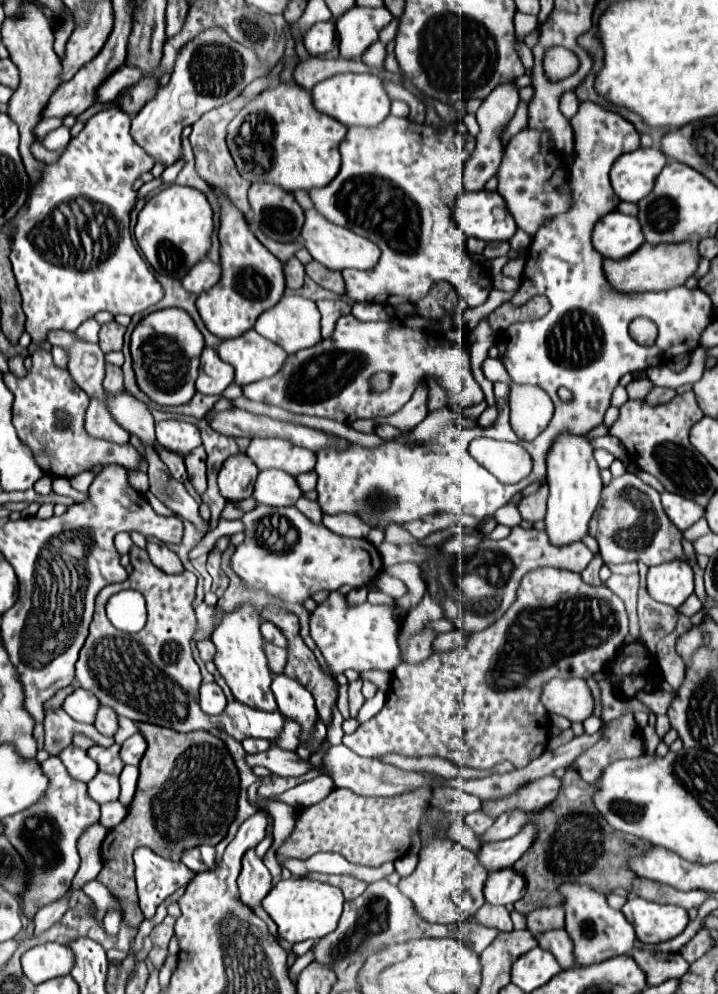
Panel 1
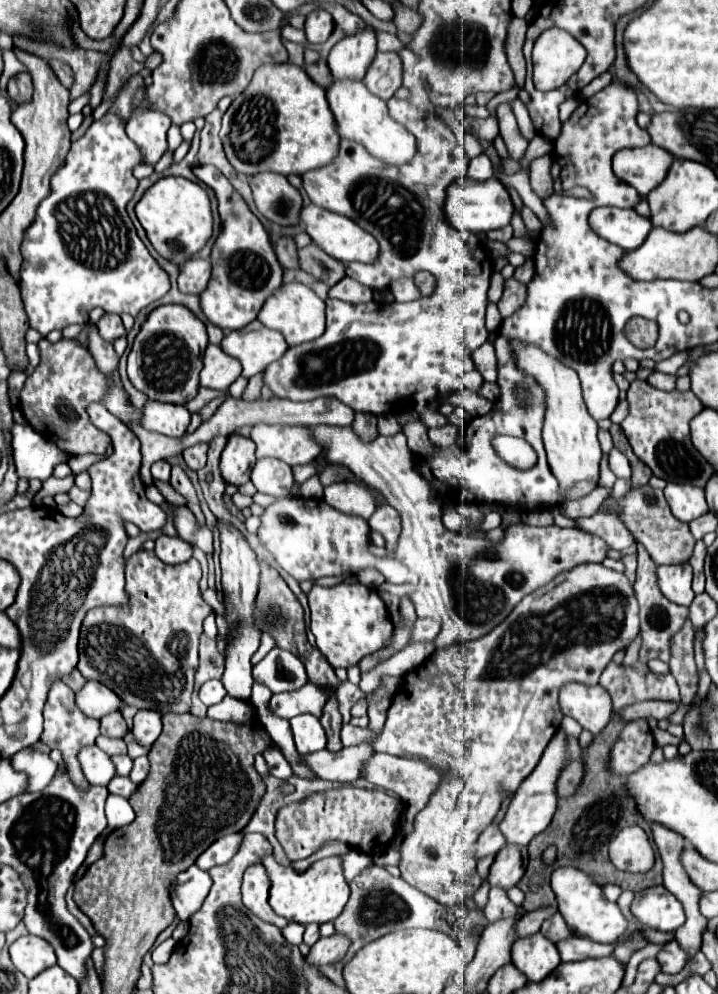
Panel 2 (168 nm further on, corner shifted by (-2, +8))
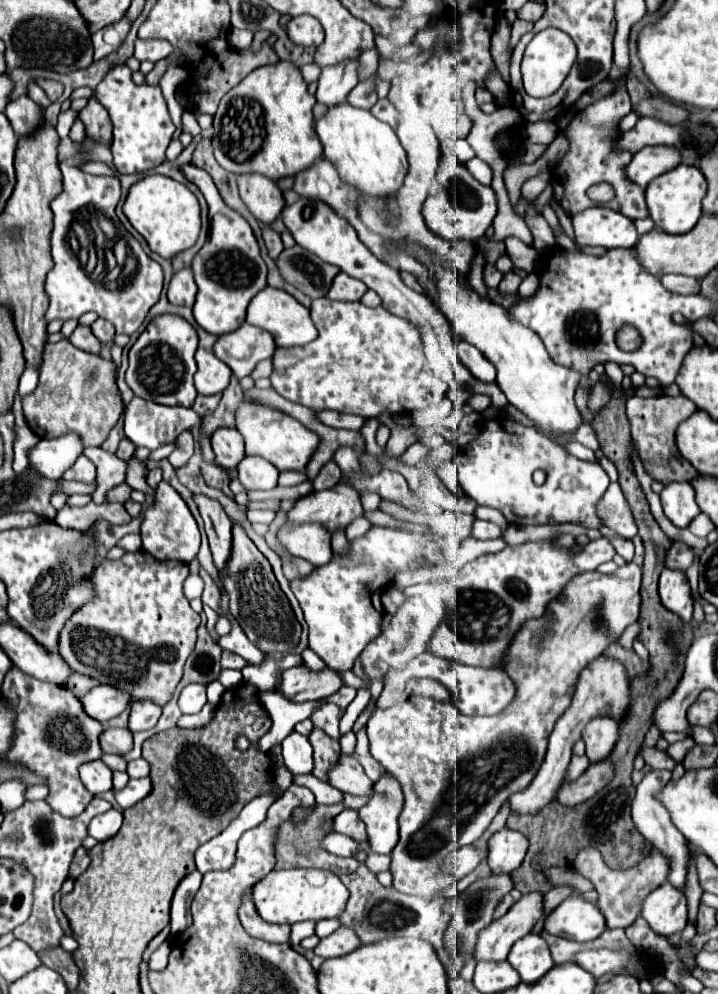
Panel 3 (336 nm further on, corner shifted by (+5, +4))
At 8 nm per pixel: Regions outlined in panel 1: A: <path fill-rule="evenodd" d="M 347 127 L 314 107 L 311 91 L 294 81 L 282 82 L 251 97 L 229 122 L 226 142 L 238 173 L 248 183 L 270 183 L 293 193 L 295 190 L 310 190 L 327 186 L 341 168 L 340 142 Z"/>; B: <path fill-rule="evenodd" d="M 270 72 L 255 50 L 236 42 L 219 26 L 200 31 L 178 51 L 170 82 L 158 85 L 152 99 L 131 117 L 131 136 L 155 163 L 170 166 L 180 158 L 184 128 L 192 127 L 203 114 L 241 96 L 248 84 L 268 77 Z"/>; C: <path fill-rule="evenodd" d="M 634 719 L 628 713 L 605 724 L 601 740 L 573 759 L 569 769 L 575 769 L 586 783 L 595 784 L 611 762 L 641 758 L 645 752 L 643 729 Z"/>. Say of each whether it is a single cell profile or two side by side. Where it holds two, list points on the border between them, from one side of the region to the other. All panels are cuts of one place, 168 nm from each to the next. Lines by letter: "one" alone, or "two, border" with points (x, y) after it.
A: one
B: one
C: one

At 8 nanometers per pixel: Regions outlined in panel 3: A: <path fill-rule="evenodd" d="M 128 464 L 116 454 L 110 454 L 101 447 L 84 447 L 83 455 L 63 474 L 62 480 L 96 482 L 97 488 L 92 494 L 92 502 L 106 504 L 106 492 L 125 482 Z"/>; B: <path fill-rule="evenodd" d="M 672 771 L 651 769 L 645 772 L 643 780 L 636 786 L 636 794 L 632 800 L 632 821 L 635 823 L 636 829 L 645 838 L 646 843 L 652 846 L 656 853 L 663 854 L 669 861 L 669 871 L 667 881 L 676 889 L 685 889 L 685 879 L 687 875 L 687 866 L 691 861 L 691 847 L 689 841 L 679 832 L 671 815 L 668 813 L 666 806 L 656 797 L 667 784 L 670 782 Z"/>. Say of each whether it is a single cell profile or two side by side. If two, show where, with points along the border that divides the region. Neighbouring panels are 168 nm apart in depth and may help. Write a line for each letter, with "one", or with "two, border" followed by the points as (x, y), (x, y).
A: two, border (83, 455), (95, 467), (95, 481)
B: one

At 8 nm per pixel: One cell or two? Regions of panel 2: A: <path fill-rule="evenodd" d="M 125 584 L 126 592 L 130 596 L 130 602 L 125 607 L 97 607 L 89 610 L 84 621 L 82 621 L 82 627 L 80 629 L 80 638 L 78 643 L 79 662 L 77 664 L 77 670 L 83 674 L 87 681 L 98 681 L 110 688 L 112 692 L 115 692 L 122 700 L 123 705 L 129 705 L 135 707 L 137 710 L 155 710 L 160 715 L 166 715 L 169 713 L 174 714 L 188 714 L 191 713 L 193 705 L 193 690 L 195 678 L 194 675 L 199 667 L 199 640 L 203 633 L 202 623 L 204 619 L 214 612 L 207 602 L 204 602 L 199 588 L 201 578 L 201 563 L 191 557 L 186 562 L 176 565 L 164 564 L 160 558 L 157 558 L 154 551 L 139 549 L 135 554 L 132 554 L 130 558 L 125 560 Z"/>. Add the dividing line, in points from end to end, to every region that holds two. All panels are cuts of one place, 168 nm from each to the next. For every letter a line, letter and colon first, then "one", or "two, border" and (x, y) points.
A: one

